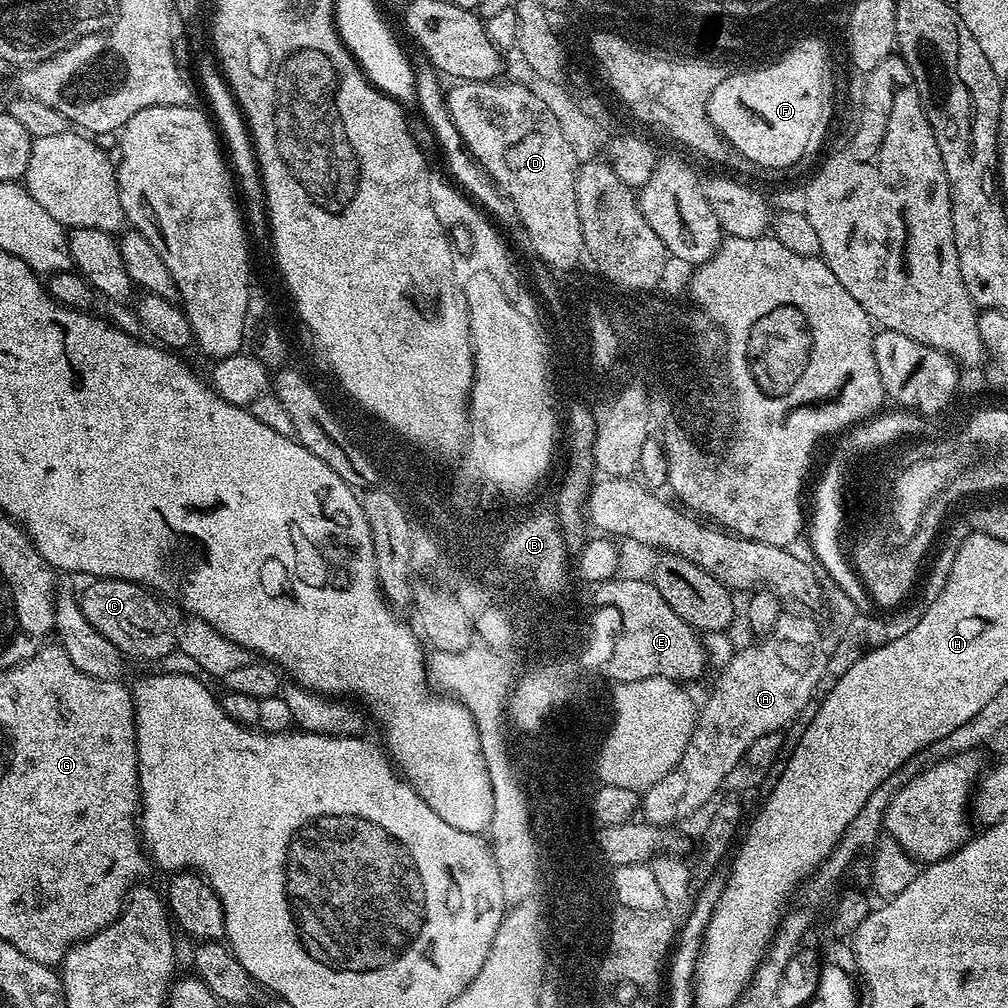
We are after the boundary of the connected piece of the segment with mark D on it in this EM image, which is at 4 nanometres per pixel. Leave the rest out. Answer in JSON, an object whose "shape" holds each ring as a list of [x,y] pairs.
{"shape":[[[465,80],[453,83],[446,97],[450,118],[458,128],[469,154],[492,176],[493,182],[514,202],[532,243],[532,252],[540,255],[549,268],[575,268],[584,252],[582,226],[576,201],[577,149],[566,140],[562,127],[534,94],[527,83],[500,84],[494,80]]]}

